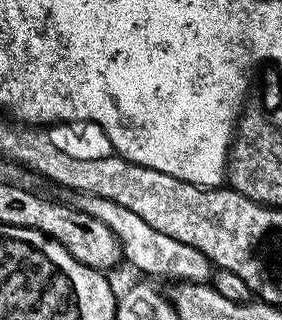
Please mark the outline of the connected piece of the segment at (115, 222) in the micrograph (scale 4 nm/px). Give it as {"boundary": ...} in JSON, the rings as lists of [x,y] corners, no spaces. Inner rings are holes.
{"boundary":[[[79,196],[77,206],[85,214],[91,214],[93,218],[109,226],[113,234],[117,234],[123,247],[126,263],[131,263],[137,271],[148,272],[151,276],[170,277],[173,282],[188,284],[206,284],[212,279],[212,262],[209,258],[205,258],[205,254],[201,254],[201,250],[187,245],[186,242],[177,242],[177,238],[169,238],[169,234],[161,234],[161,230],[153,230],[153,226],[149,226],[149,222],[144,222],[138,214],[133,214],[133,210],[125,210],[125,206],[117,206],[117,202],[109,202],[109,198],[97,198],[96,196]]]}

